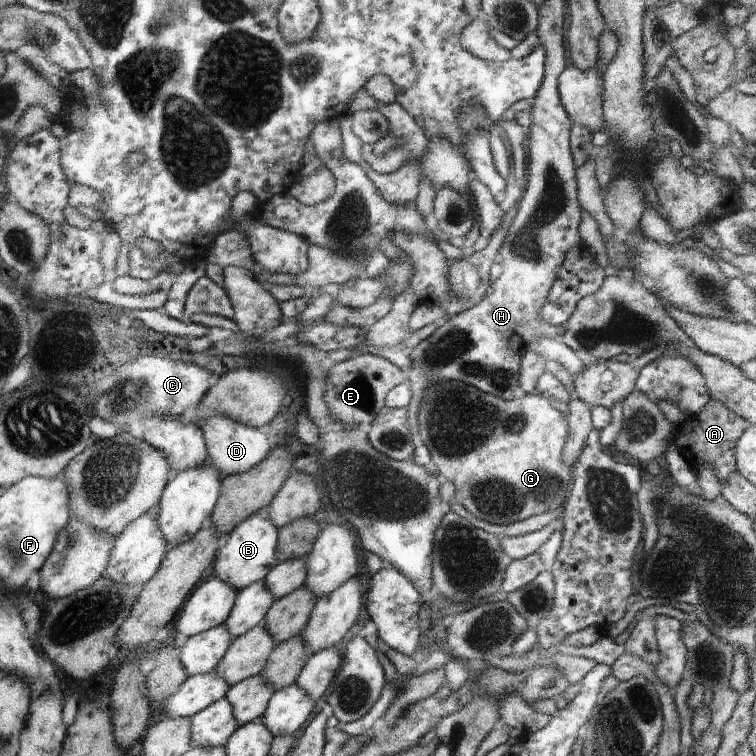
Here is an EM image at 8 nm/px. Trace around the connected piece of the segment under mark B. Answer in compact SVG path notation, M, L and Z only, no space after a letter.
M258 515L248 517L229 534L226 544L220 548L211 577L227 582L237 591L262 581L278 564L276 558L278 542L279 529L275 523Z

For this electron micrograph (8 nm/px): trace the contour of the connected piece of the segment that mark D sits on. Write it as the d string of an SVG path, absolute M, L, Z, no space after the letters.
M228 417L209 419L206 424L204 423L203 434L207 438L210 463L220 472L222 478L254 469L268 458L273 446L263 430L233 421Z

